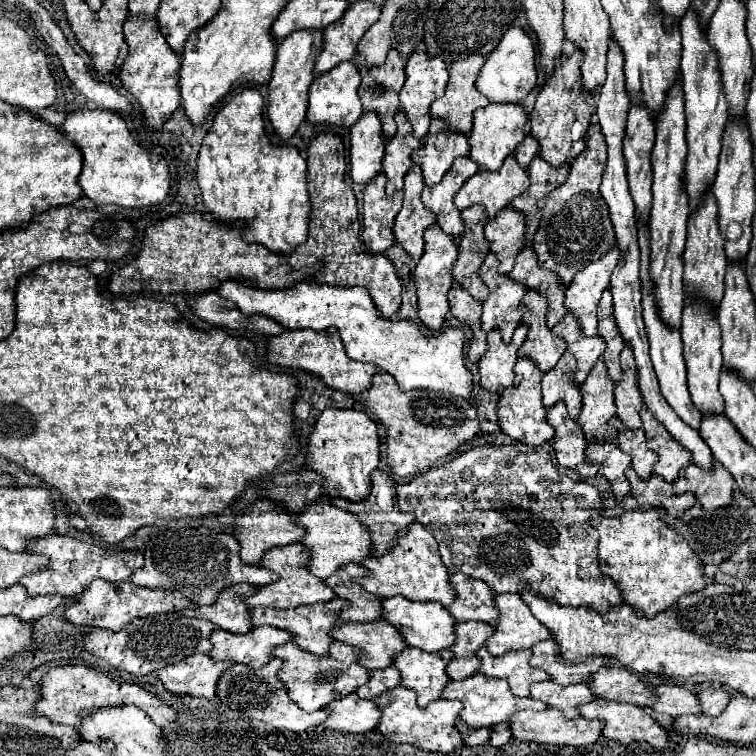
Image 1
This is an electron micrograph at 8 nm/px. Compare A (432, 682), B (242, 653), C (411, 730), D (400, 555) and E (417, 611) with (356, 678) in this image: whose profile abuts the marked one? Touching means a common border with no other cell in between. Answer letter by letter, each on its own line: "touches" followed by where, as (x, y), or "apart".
A: apart
B: touches (278, 645)
C: apart
D: apart
E: apart

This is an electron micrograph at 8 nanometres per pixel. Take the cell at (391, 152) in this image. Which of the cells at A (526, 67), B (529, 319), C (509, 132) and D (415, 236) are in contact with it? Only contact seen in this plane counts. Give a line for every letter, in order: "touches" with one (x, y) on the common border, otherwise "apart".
A: apart
B: apart
C: apart
D: touches (404, 178)

